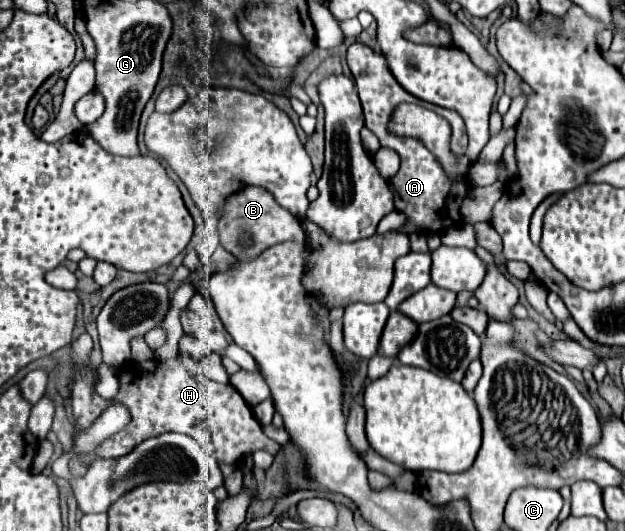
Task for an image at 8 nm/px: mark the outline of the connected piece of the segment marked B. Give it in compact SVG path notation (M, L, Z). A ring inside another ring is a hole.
M248 186L244 188L240 194L232 196L232 210L224 210L224 216L220 220L220 228L218 228L218 236L220 236L220 244L234 254L238 260L240 258L256 258L260 256L260 252L264 252L270 246L282 244L282 242L304 242L306 236L300 228L300 220L290 214L286 208L282 208L268 190L264 188L256 188L256 186ZM242 232L250 232L254 236L254 246L250 248L240 248L238 246L238 236Z

